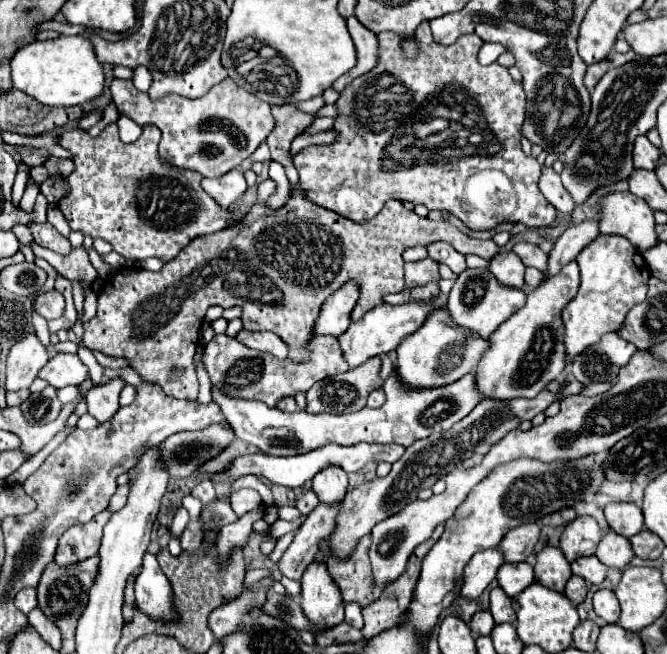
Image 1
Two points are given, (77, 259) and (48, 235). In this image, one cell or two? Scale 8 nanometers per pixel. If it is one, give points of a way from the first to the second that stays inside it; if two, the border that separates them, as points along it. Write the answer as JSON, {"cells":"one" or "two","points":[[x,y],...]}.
{"cells":"two","points":[[33,242],[38,243],[41,247],[53,250],[55,253],[58,253],[59,255],[69,255],[69,253],[72,251],[72,248]]}

